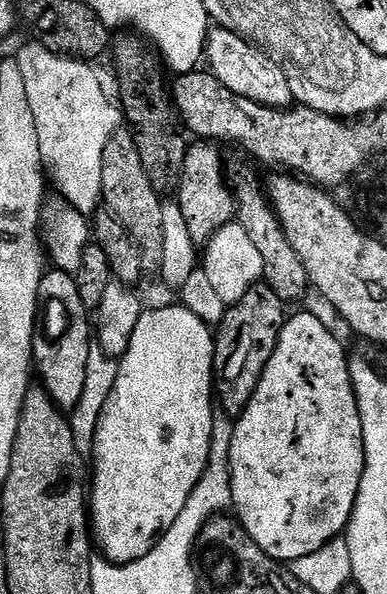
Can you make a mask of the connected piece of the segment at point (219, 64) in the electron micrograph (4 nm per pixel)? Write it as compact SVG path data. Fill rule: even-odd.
M216 27L209 32L206 65L218 80L230 87L230 91L246 95L246 99L277 107L288 107L293 104L292 82L288 79L285 66L275 56L269 55L251 41L244 40L240 34L232 32L227 27Z

